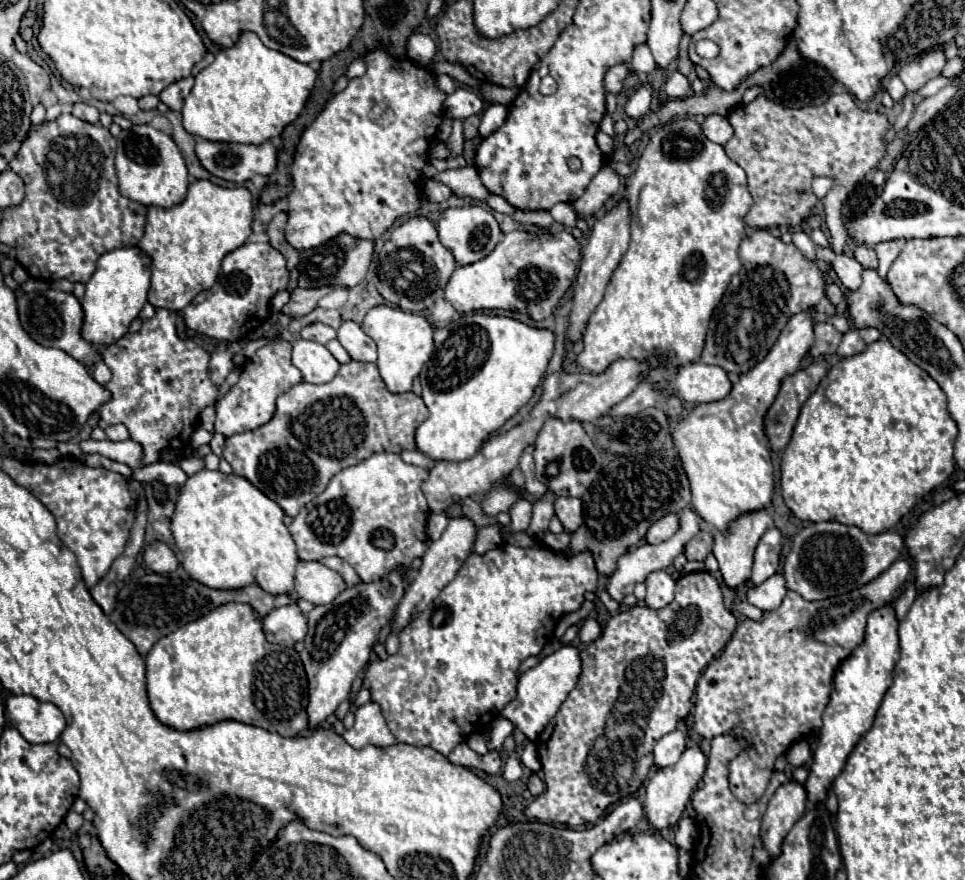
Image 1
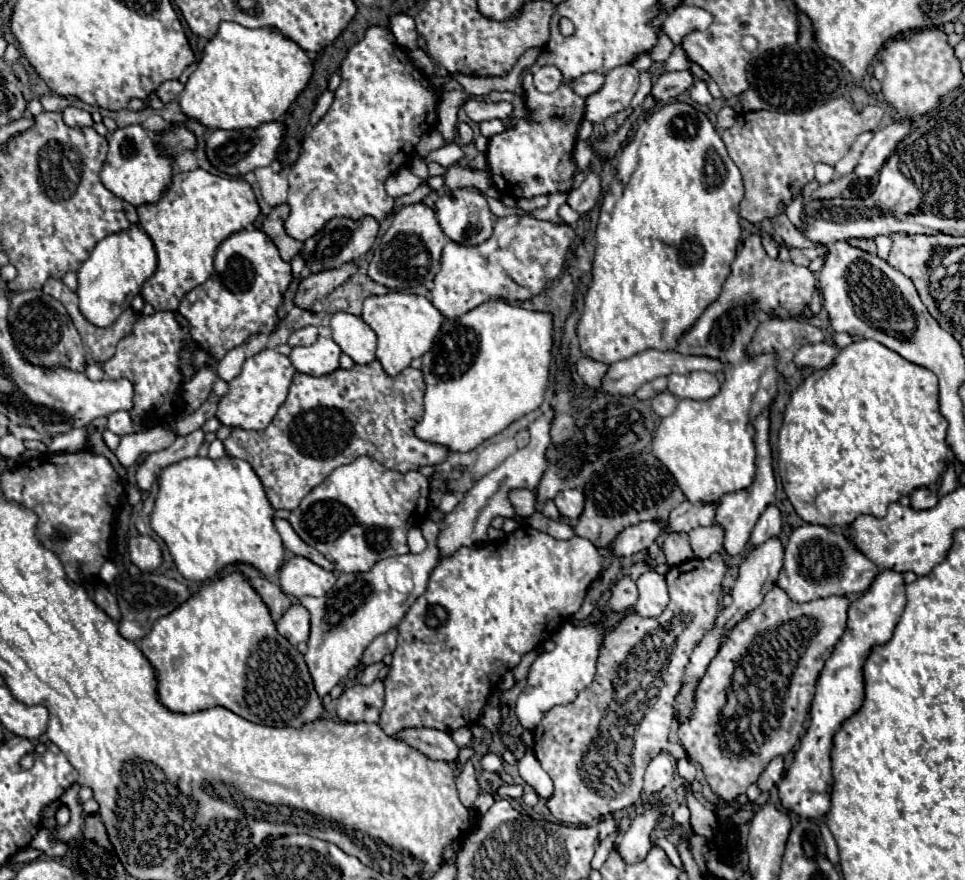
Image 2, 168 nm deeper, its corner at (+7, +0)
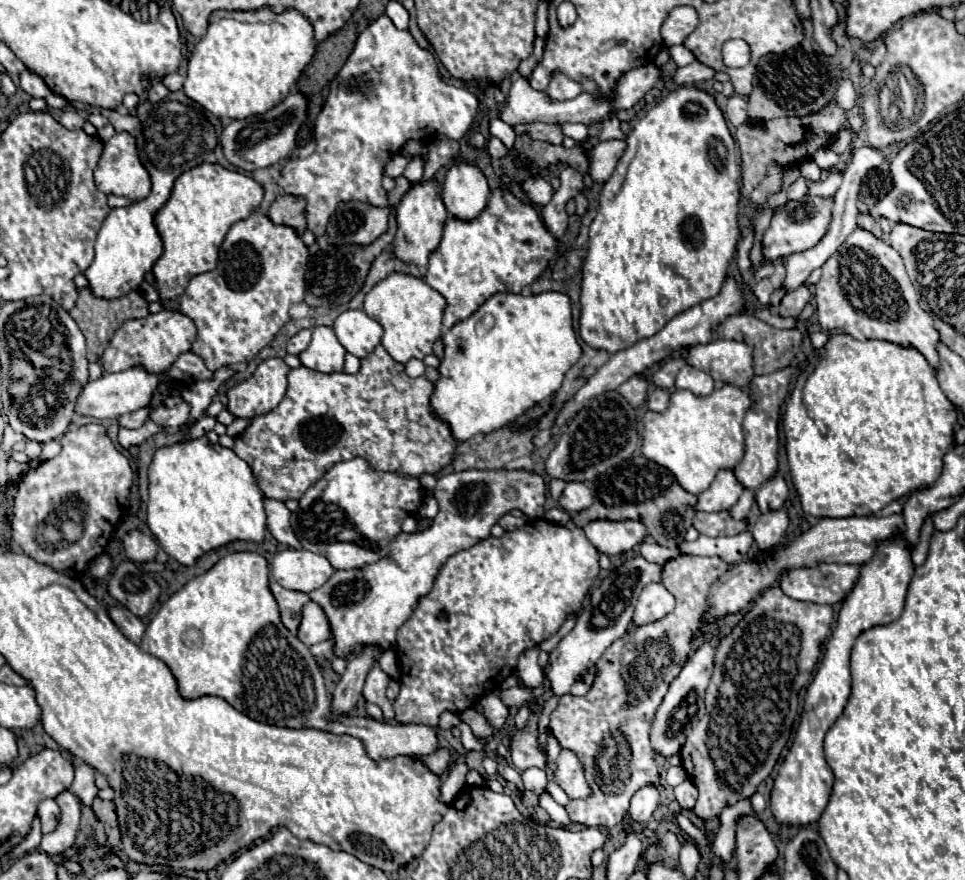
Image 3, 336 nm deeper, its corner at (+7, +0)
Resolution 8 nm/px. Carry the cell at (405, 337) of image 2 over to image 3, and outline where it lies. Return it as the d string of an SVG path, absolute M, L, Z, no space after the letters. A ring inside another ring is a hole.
M393 273L381 283L377 283L365 295L363 305L365 313L383 327L381 345L399 363L407 363L409 359L423 359L425 355L433 353L433 345L441 337L443 307L445 299L423 279L399 273Z

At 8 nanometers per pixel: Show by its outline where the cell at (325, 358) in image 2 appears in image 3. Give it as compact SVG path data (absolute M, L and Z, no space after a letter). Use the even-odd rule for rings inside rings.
M315 327L309 347L299 355L301 365L319 373L343 371L345 347L337 341L331 327Z

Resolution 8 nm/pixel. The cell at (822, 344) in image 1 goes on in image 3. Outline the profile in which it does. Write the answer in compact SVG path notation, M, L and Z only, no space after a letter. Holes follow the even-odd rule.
M749 313L729 317L727 323L721 325L721 329L717 331L717 337L747 343L753 349L755 375L769 375L779 369L785 369L801 353L801 345L803 345L803 333L799 329L777 329L777 327L771 327L769 323L765 323L759 317L749 315Z

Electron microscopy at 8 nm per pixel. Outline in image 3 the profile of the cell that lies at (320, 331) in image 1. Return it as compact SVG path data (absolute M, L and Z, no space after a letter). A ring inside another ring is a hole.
M303 329L287 341L287 353L299 355L301 351L305 351L309 347L309 343L311 343L311 329Z

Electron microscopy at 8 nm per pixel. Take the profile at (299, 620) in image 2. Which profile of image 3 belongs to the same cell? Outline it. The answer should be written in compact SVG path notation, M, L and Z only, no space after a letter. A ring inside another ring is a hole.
M309 601L301 611L301 623L297 637L309 647L313 643L321 643L329 639L329 623L325 621L325 615L321 613L321 607L313 601Z

